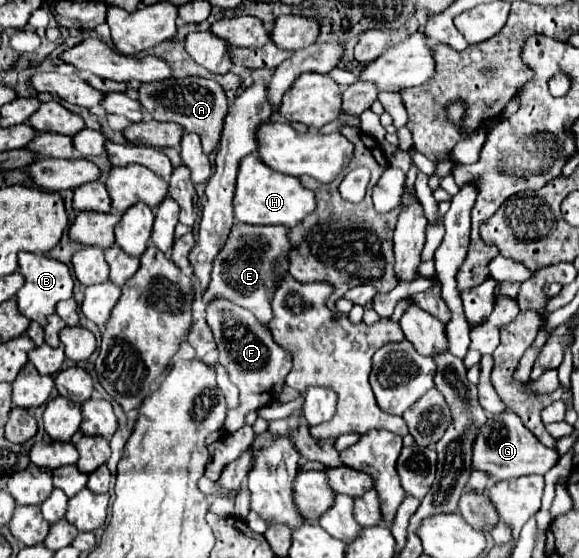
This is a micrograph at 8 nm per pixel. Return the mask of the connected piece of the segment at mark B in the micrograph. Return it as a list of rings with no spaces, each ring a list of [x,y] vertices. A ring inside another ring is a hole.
[[[21,252],[19,254],[19,272],[25,276],[25,286],[21,288],[21,292],[17,292],[19,312],[25,318],[35,320],[41,326],[45,326],[47,324],[47,316],[55,312],[57,302],[69,300],[73,296],[73,278],[71,278],[71,272],[59,260],[47,258],[43,254],[29,254],[29,252]]]

